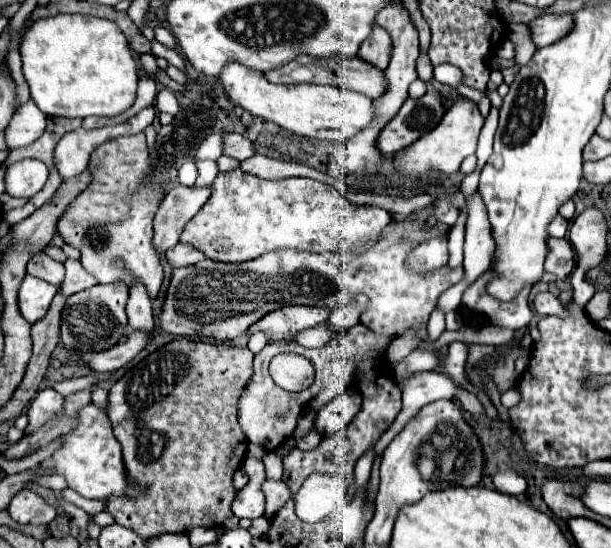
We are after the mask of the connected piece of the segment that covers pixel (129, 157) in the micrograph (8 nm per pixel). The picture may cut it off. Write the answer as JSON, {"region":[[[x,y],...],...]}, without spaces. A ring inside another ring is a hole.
{"region":[[[145,134],[121,136],[97,146],[89,160],[89,174],[89,186],[75,198],[75,202],[71,202],[71,206],[67,206],[63,218],[59,218],[57,234],[65,244],[81,252],[79,262],[97,278],[97,282],[123,280],[131,286],[133,280],[141,280],[149,296],[155,298],[161,288],[163,268],[159,254],[151,244],[151,236],[153,216],[159,210],[159,202],[165,198],[165,188],[151,170]],[[113,258],[121,258],[125,270],[115,270],[111,264]]]}

